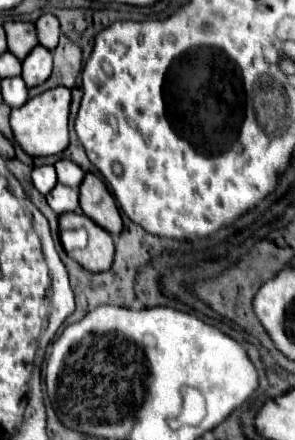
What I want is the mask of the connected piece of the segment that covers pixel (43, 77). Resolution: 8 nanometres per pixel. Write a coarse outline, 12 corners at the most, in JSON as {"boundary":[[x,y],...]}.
{"boundary":[[36,46],[22,62],[28,88],[44,84],[52,72],[52,52]]}

